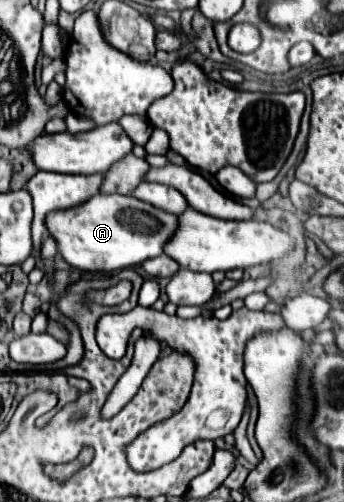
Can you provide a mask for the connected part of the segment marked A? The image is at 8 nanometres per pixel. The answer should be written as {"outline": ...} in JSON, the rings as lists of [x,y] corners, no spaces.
{"outline":[[[98,194],[82,204],[82,208],[50,212],[50,216],[46,216],[48,234],[56,240],[62,258],[70,266],[86,272],[122,270],[160,256],[176,226],[178,216],[158,210],[134,196],[122,194]]]}

